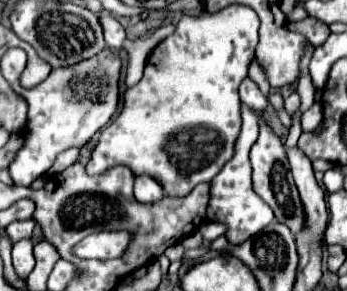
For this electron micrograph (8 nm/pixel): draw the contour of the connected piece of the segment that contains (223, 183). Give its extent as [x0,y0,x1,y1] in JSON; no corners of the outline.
[207,105,275,243]

